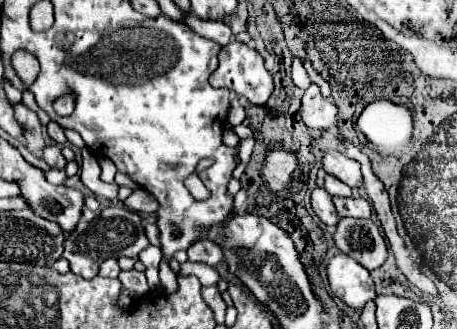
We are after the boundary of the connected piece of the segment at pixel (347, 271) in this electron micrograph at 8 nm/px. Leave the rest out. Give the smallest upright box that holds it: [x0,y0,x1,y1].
[326,254,374,310]

